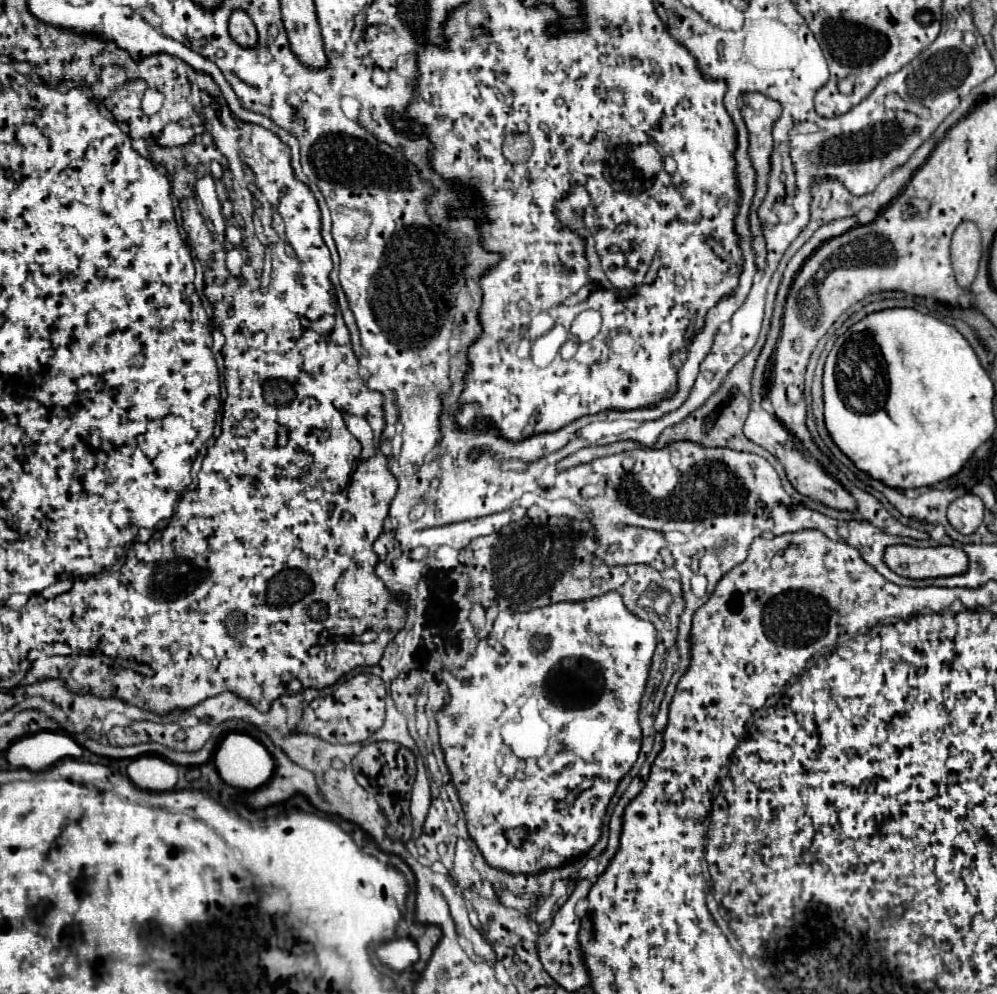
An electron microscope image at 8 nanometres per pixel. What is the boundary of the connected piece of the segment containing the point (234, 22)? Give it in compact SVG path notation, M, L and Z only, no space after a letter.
M233 12L229 20L231 38L243 48L255 48L257 44L257 28L247 12Z

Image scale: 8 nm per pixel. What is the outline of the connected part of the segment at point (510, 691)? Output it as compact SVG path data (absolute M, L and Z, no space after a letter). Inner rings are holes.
M607 592L603 596L597 598L589 598L583 602L555 602L543 608L533 608L529 612L509 612L503 610L497 614L495 622L493 622L493 630L491 630L489 640L481 640L475 654L469 658L469 672L471 678L461 680L453 674L449 674L449 670L443 670L447 674L447 686L449 686L449 696L451 700L437 712L437 724L439 724L439 736L441 736L441 746L445 752L445 762L447 768L451 772L453 784L459 792L459 800L463 806L463 812L467 816L467 828L469 828L469 836L473 838L473 842L477 844L477 848L481 850L485 862L497 870L509 872L509 874L539 874L543 870L549 868L559 868L563 864L569 864L571 860L575 860L577 856L589 852L591 846L597 844L597 840L601 838L601 828L603 828L603 816L607 810L609 800L613 798L619 780L631 770L631 766L637 760L639 748L641 748L641 726L639 726L639 704L645 692L645 682L647 682L647 674L651 668L651 658L657 646L657 632L655 626L647 620L637 618L633 612L627 610L627 606L623 604L623 598L619 592ZM535 698L539 702L539 714L541 718L549 724L549 736L547 736L547 750L541 758L533 758L533 760L501 760L501 750L503 750L503 738L501 738L501 726L507 720L519 720L519 712L521 706L529 700ZM515 828L527 828L527 840L521 848L517 848L511 840L509 840L509 832Z

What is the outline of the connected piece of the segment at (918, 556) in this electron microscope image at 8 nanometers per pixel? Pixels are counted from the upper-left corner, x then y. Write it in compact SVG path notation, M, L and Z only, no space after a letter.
M895 544L885 548L883 560L895 574L917 580L955 576L967 570L967 554L955 546L913 548L907 544Z

